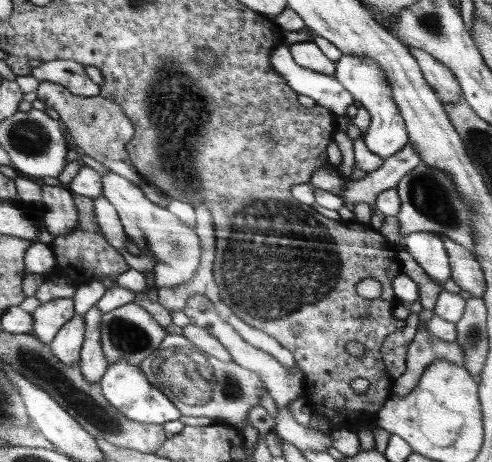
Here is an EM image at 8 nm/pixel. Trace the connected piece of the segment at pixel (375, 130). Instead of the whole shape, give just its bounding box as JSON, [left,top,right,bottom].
[333,54,409,159]

